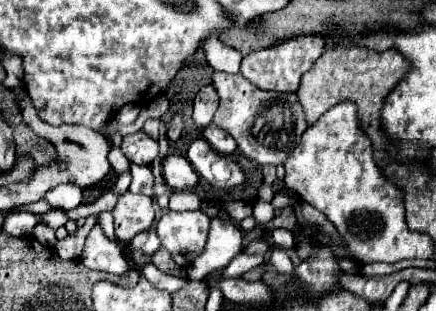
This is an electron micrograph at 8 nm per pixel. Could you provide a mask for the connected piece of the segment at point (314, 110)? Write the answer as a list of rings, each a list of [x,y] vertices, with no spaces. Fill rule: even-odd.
[[[331,46],[327,48],[311,66],[307,74],[301,78],[301,86],[297,90],[297,98],[303,106],[305,120],[311,126],[315,118],[321,118],[323,112],[327,112],[333,104],[339,104],[343,100],[351,100],[357,104],[359,112],[359,124],[361,130],[373,138],[373,146],[377,150],[375,160],[383,160],[381,146],[385,144],[385,134],[381,134],[379,126],[379,114],[381,106],[387,98],[387,94],[397,86],[399,78],[403,78],[409,70],[407,60],[397,50],[385,50],[385,52],[373,52],[373,50],[361,50],[357,46],[353,48],[339,48]]]

